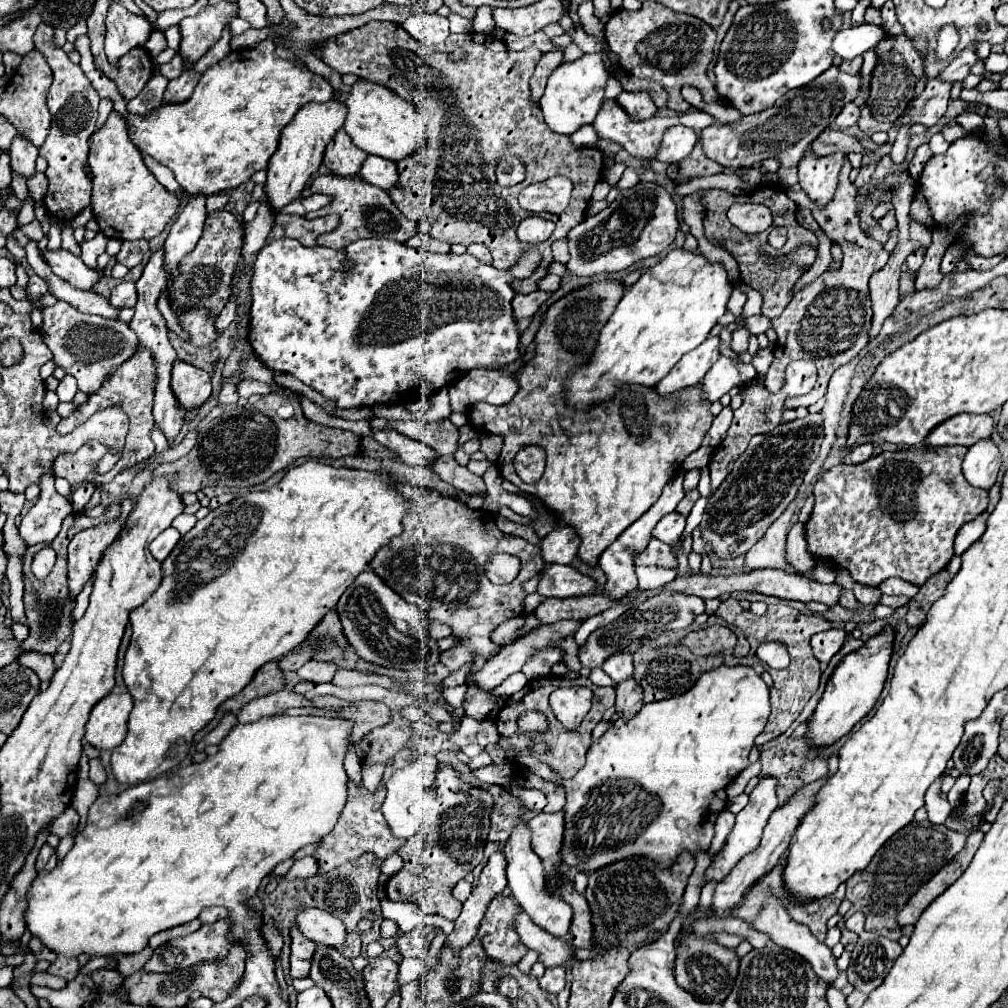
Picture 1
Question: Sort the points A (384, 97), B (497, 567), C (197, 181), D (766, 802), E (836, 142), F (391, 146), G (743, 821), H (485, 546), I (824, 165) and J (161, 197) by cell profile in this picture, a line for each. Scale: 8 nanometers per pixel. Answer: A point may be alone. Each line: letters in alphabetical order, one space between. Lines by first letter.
A F
B
C
D G
E
H
I
J

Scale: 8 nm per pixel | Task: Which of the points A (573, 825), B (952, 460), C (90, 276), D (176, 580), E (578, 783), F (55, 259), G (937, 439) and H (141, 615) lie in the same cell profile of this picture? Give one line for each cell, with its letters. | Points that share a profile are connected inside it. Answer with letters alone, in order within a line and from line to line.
A E
B
C F
D H
G

